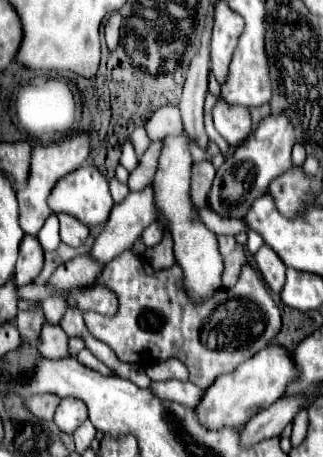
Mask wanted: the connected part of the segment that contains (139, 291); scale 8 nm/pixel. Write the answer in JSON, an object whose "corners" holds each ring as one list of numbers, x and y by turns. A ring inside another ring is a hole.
{"corners":[[130,250,106,264,98,282,118,294,120,308,114,318,86,312,88,332,106,342,126,362,142,364,144,356,160,360,178,358,190,370,190,382,200,388,210,386,216,376,232,372,238,364,266,348,280,330,280,310,260,274,248,264,242,266,234,288,218,288,202,304,190,300,178,264,168,270,154,270,150,262,136,258]]}

